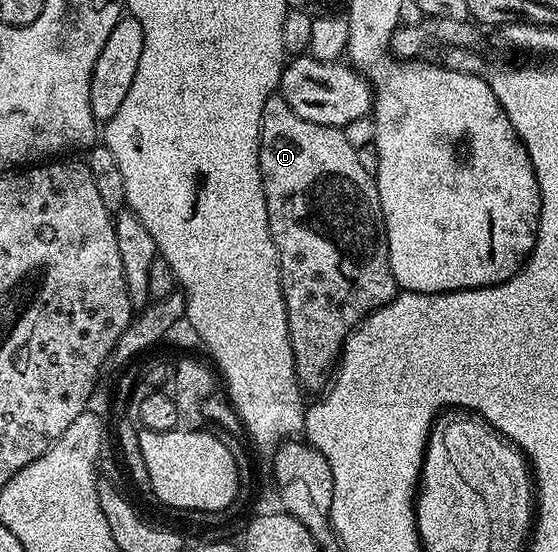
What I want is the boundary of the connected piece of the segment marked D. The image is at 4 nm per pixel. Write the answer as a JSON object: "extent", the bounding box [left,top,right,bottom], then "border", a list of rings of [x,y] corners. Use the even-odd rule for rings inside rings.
{"extent":[260,94,398,393],"border":[[[273,94],[266,98],[264,117],[260,123],[260,173],[262,174],[262,186],[266,198],[266,210],[268,211],[268,229],[272,240],[276,244],[276,256],[280,259],[280,285],[284,295],[284,305],[288,315],[288,337],[294,354],[294,366],[296,378],[300,381],[301,389],[319,393],[329,383],[334,369],[337,367],[340,353],[344,347],[344,341],[348,333],[377,308],[386,306],[398,295],[398,285],[394,274],[390,270],[390,258],[388,257],[388,239],[384,233],[384,216],[380,212],[380,199],[376,189],[375,175],[366,165],[360,161],[361,153],[347,141],[342,128],[331,128],[314,122],[306,122],[298,118],[290,110],[290,106],[279,94]]]}

